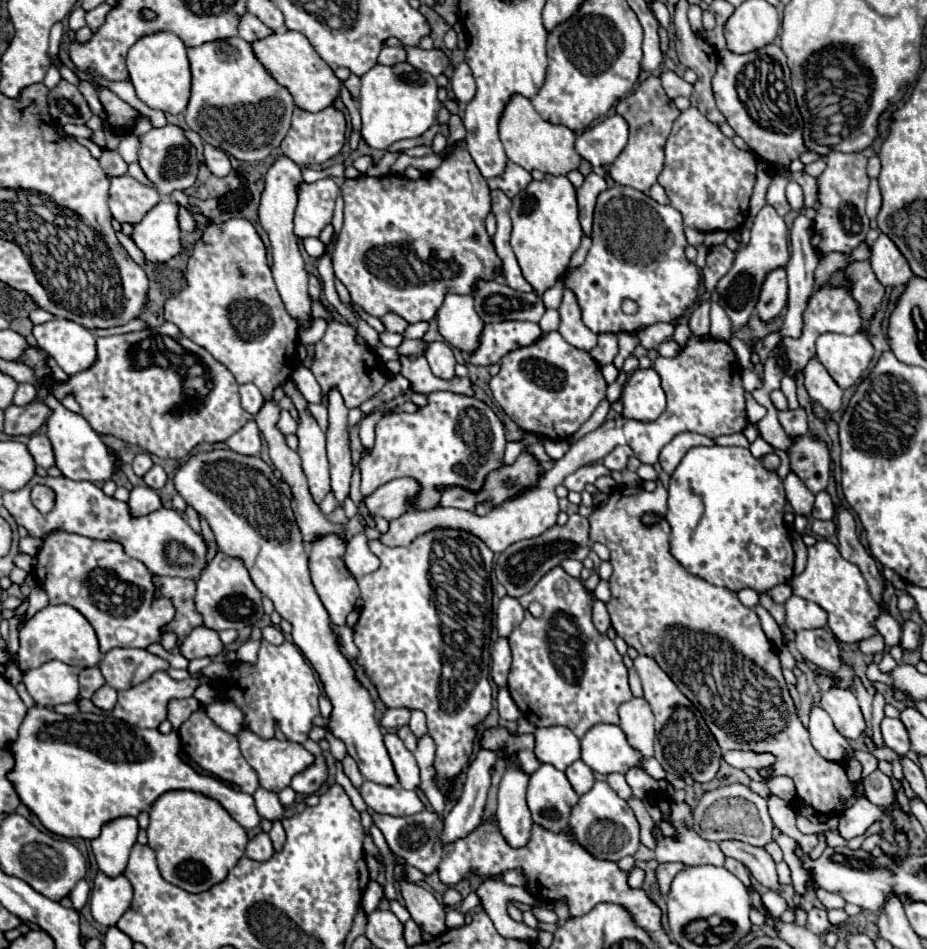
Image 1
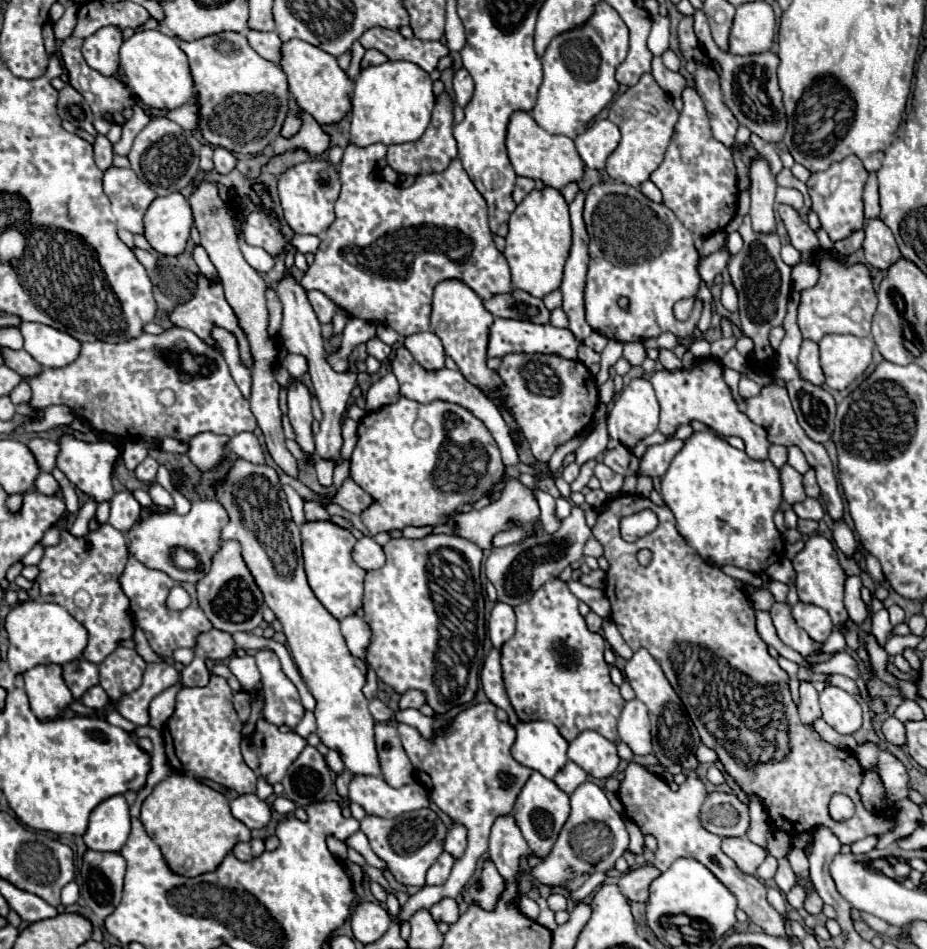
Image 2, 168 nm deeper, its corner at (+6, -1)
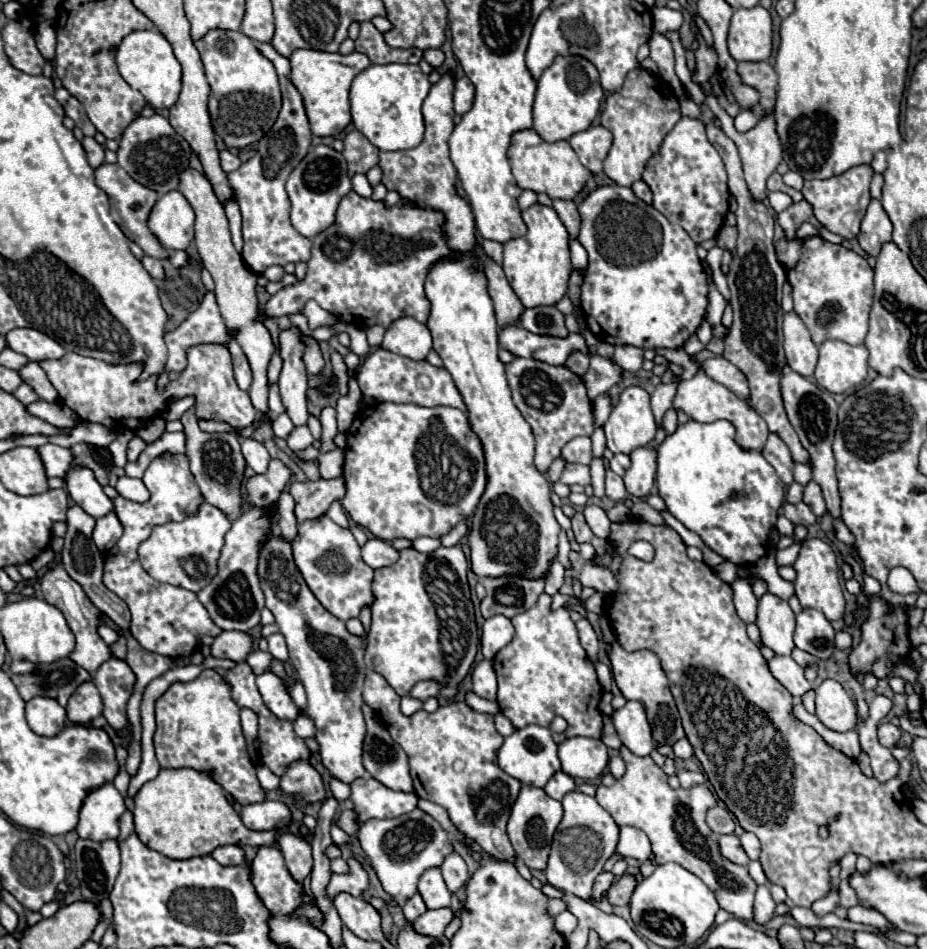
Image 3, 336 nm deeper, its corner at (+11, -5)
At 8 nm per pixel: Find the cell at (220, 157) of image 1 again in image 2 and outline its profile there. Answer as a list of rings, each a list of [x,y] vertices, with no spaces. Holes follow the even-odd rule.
[[[215,148],[215,156],[213,156],[213,162],[215,162],[215,170],[219,174],[227,174],[235,168],[237,164],[237,158],[233,156],[233,152],[229,152],[227,148]]]

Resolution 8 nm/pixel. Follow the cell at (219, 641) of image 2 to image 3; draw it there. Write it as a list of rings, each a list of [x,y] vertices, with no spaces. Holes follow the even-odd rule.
[[[236,630],[220,632],[210,646],[210,654],[214,658],[230,658],[234,662],[244,662],[250,652],[252,652],[252,638]]]

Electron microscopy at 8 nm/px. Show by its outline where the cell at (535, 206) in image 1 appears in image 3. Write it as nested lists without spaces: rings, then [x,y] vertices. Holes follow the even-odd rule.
[[[532,204],[522,210],[522,220],[528,228],[526,234],[504,244],[504,274],[526,308],[556,304],[564,296],[564,284],[568,284],[568,232],[550,206]]]

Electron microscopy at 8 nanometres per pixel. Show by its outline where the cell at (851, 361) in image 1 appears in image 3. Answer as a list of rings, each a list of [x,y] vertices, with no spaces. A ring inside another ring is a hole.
[[[826,340],[818,346],[820,358],[814,372],[818,386],[842,394],[860,384],[868,372],[866,346],[850,346],[842,340]]]

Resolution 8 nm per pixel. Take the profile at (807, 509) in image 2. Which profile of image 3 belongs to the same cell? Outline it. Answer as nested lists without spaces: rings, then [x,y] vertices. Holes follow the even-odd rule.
[[[798,502],[798,504],[784,504],[784,516],[794,522],[794,524],[802,524],[802,526],[810,526],[816,522],[816,516],[814,512],[804,504],[804,502]]]

